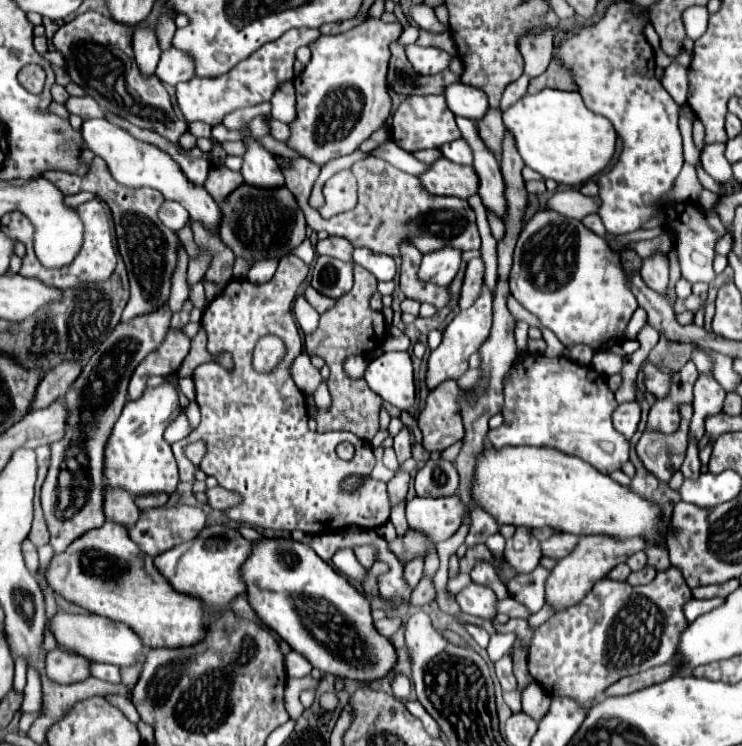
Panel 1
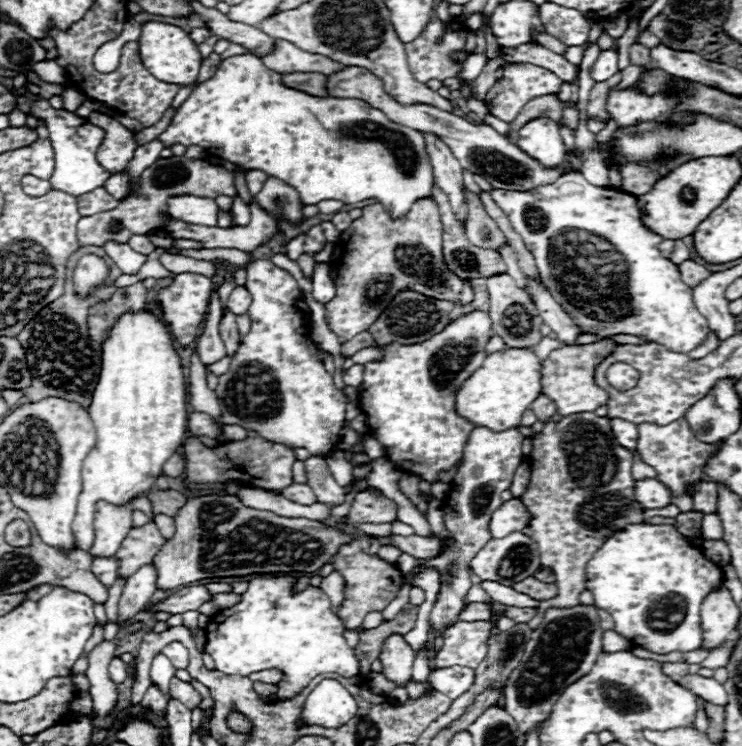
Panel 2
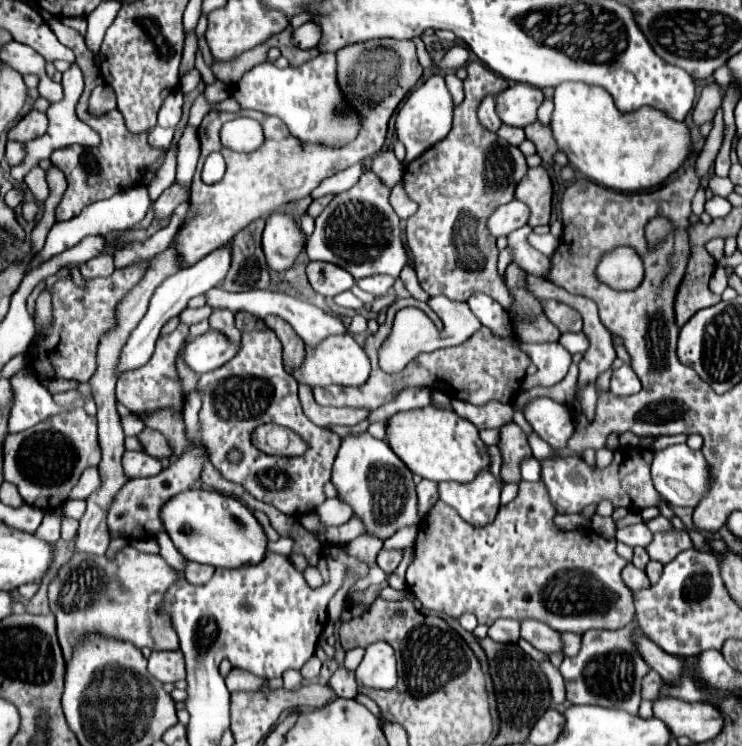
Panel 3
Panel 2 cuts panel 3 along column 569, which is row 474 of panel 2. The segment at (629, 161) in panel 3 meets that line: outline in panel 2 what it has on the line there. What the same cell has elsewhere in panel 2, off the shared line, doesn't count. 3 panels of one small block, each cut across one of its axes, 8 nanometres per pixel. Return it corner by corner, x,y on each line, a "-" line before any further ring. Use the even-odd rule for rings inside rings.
150,310
124,312
112,326
108,338
102,342
102,370
88,408
96,430
96,446
86,456
82,468
82,494
78,498
76,516
72,522
72,534
76,548
88,552
94,544
94,506
98,500
112,504
130,502
134,496
144,494
162,474
162,464
182,446
186,432
186,384
182,374
182,362
174,348
174,338
168,326

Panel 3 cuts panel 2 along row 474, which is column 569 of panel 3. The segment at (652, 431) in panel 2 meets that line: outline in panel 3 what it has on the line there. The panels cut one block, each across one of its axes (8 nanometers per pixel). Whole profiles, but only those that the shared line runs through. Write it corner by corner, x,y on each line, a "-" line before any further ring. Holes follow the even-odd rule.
636,622
620,630
590,630
582,636
582,650
572,658
566,656
560,666
570,704
594,704
602,708
626,710
630,714
638,712
642,700
642,678
650,666
642,660
642,656
638,656
638,648
634,648
630,632
638,632

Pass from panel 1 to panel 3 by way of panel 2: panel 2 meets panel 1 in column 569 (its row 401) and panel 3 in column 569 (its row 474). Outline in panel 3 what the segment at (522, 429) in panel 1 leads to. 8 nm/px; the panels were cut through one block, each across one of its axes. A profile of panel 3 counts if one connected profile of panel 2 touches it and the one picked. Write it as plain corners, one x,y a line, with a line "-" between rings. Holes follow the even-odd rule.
536,398
524,412
534,432
552,448
566,448
566,442
574,434
574,424
568,408
552,398

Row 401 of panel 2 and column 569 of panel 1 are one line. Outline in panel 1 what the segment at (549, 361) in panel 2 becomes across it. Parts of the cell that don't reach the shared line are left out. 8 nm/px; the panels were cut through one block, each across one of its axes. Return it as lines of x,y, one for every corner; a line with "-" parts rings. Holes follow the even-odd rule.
582,536
578,540
578,544
574,546
574,550
566,558
560,558
556,562
556,566
552,568
552,572
548,574
546,604
550,608
554,608
554,612
562,612
562,610
578,604
578,600
582,600
582,596
586,596
586,592
590,592
590,588
594,586
596,580
604,578
614,566
626,562
628,556
642,550
644,546
646,546
646,542
640,538
614,540
608,536

